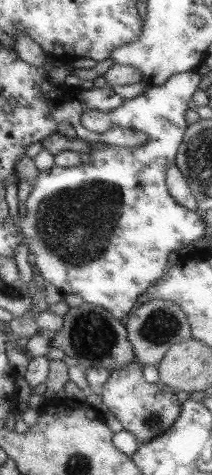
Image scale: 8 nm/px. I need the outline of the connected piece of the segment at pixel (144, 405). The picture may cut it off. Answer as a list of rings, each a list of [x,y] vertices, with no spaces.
[[[138,361],[118,370],[112,370],[109,380],[102,387],[100,396],[108,410],[120,420],[123,429],[135,436],[138,445],[165,433],[177,420],[182,404],[178,401],[177,391],[172,388],[160,390],[157,384],[149,384],[144,379],[143,366]]]

